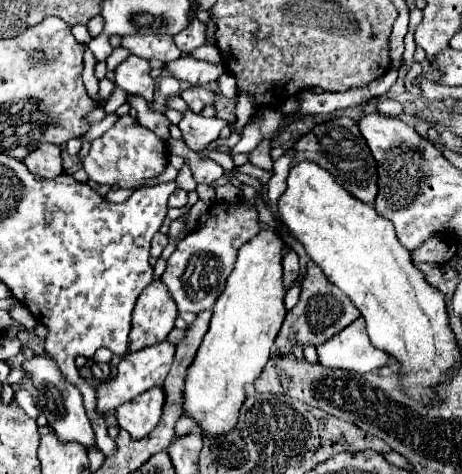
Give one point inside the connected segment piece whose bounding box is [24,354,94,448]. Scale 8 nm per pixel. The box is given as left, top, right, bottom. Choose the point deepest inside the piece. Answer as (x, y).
(58, 400)

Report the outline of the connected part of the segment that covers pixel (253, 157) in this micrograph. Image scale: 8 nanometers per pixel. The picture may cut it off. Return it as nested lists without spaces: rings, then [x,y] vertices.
[[[264,139],[250,154],[249,162],[273,173],[273,161],[270,157],[270,140]]]

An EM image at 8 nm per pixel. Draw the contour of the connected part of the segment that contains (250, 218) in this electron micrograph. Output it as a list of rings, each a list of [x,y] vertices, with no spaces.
[[[216,200],[210,206],[210,216],[204,224],[204,228],[196,230],[194,234],[188,234],[174,254],[168,258],[166,272],[162,274],[164,284],[170,290],[170,296],[174,298],[178,312],[194,312],[198,314],[200,310],[210,310],[218,296],[224,290],[226,278],[230,276],[234,262],[236,262],[236,252],[238,248],[248,242],[254,234],[260,230],[260,220],[258,220],[258,210],[254,204],[242,204],[242,202],[220,202]]]

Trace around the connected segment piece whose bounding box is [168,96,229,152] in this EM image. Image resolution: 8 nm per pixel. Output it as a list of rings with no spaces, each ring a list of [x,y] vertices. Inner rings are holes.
[[[180,96],[168,98],[168,106],[182,112],[182,120],[180,120],[182,139],[195,152],[206,149],[210,143],[219,138],[222,128],[229,125],[218,118],[206,118],[202,114],[192,114],[192,110],[184,106],[184,100]]]

